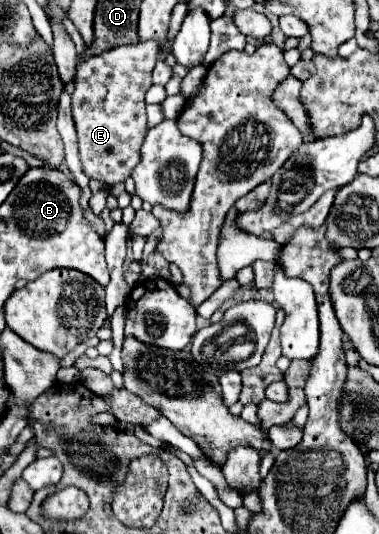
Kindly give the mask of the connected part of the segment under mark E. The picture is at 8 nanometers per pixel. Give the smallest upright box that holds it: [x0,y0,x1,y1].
[72,42,158,184]

